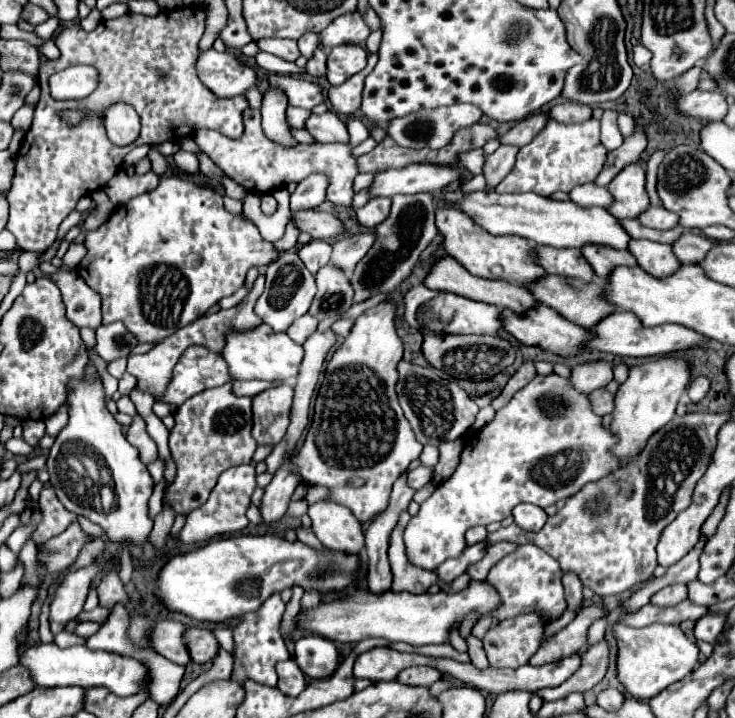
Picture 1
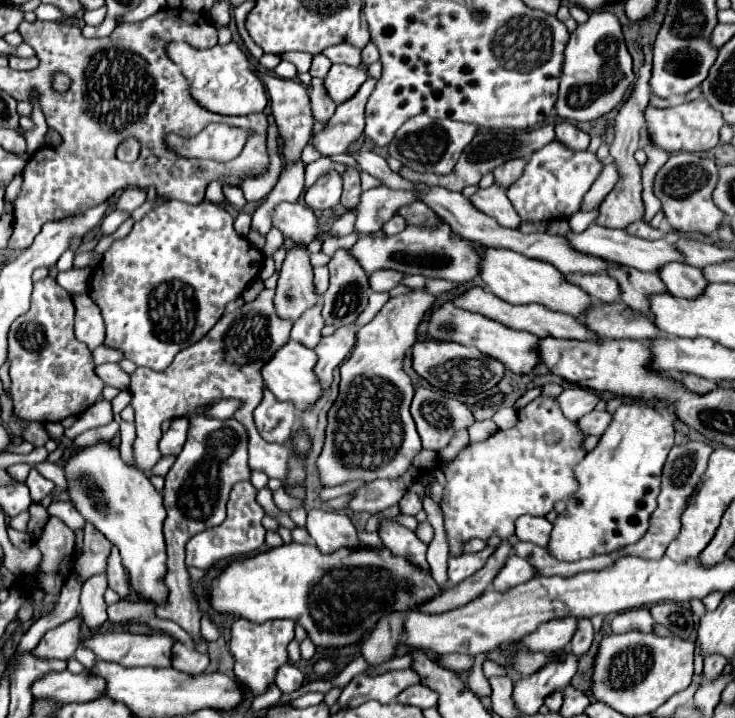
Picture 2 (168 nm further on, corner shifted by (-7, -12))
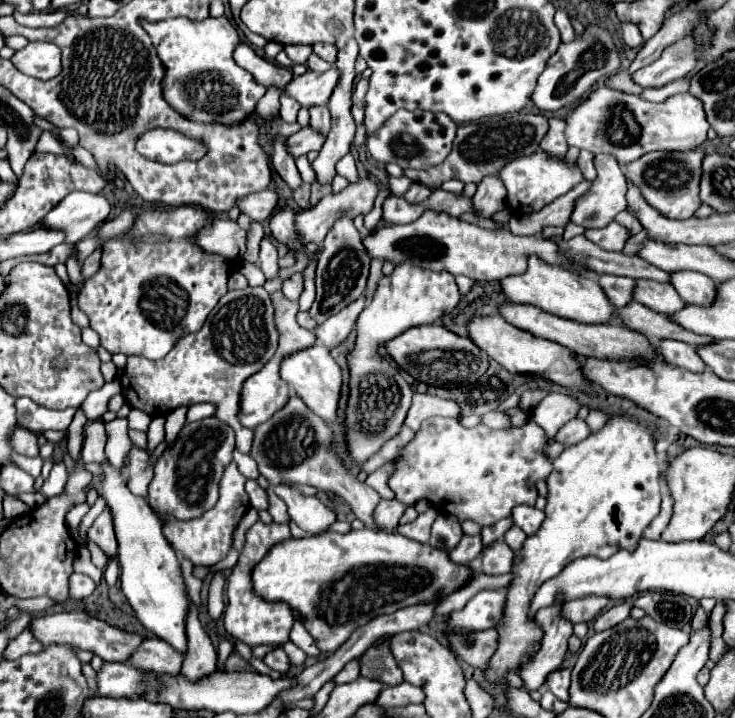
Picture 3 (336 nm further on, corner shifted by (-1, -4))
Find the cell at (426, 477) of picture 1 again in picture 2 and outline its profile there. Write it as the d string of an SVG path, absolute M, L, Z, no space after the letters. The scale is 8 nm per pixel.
M408 492L400 502L400 514L408 514L408 516L416 516L422 510L422 502L418 500L418 496L414 492Z

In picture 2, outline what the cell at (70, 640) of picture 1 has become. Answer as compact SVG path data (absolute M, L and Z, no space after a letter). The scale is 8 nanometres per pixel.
M78 646L74 658L76 658L78 662L82 662L86 668L92 668L92 666L96 664L96 656L94 656L94 652L88 650L88 648L84 648L84 646Z

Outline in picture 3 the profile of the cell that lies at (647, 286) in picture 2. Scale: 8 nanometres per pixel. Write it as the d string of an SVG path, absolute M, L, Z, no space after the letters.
M636 280L634 286L634 300L648 306L654 312L670 316L684 308L682 298L674 290L672 284L662 284L656 280Z

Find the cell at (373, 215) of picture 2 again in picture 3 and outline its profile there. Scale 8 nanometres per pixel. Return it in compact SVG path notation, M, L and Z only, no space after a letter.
M360 178L356 184L350 184L338 194L324 196L314 208L304 210L296 216L298 232L302 234L304 244L322 244L330 224L338 216L366 216L372 210L372 204L378 196L378 184L370 178Z

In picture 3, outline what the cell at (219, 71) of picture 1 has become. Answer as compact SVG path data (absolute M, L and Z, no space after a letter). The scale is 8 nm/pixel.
M226 16L206 18L202 22L170 18L160 22L144 22L142 28L150 34L158 58L166 68L162 82L166 102L190 120L236 124L250 116L258 100L266 94L266 88L234 62L232 54L240 44L240 36Z

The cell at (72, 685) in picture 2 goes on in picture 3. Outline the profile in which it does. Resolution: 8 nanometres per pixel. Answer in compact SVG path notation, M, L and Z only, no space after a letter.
M104 662L96 672L96 690L100 696L112 698L138 698L144 690L142 672L134 666Z

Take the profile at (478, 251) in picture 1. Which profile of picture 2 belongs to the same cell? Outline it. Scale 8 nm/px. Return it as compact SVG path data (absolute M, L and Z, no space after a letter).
M488 248L482 260L482 280L486 288L496 294L498 298L510 304L542 304L548 310L564 312L574 318L584 318L586 312L592 308L592 298L576 284L568 282L552 264L544 264L542 260L532 260L528 256L520 256L508 250Z

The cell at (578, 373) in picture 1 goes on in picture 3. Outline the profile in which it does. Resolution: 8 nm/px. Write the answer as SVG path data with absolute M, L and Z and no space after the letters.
M550 392L532 410L532 420L546 430L548 438L554 438L554 434L562 424L576 418L578 410L580 410L580 402L576 396L568 396L564 392Z

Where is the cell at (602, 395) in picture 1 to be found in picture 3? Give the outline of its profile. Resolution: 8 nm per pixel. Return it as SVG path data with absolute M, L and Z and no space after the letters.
M574 418L574 420L566 422L566 424L558 430L558 434L554 436L554 440L556 440L556 442L564 442L566 446L572 446L572 444L582 442L586 436L590 436L590 428L588 428L586 420Z

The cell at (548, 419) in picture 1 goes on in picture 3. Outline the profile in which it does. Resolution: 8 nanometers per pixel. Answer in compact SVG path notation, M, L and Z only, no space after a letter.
M436 418L426 422L414 440L400 452L396 458L396 472L388 484L396 492L396 498L408 506L422 498L430 500L430 504L432 498L442 498L442 512L456 516L458 522L474 520L484 528L502 518L510 518L512 508L518 504L534 506L538 496L536 482L546 480L552 472L552 460L546 456L548 442L546 432L542 432L532 418L524 426L508 426L502 430L492 430L482 424L464 428L458 418Z

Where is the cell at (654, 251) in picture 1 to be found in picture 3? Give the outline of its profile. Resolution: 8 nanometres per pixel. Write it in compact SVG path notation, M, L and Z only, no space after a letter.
M672 272L670 284L686 304L708 306L714 302L714 280L700 272Z

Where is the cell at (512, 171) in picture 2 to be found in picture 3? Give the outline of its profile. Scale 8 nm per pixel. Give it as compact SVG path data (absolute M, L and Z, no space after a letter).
M494 174L494 176L482 178L472 202L480 216L492 216L494 212L498 212L506 206L504 198L506 198L506 188L504 188L500 176Z

